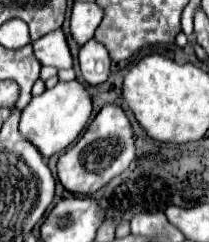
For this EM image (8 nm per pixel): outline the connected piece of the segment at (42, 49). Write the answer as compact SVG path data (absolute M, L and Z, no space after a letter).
M61 28L53 30L53 32L45 34L43 38L39 38L37 42L33 42L33 50L35 50L37 60L43 66L55 66L59 70L73 66L73 56L69 52L67 38Z

